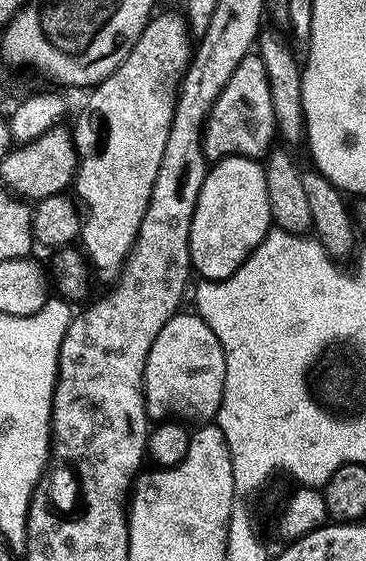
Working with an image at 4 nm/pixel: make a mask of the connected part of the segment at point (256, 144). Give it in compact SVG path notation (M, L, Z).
M251 54L242 59L232 78L228 78L228 86L220 90L220 98L216 98L202 126L202 149L210 162L229 156L262 158L271 151L273 140L276 140L276 123L268 74L261 58Z

